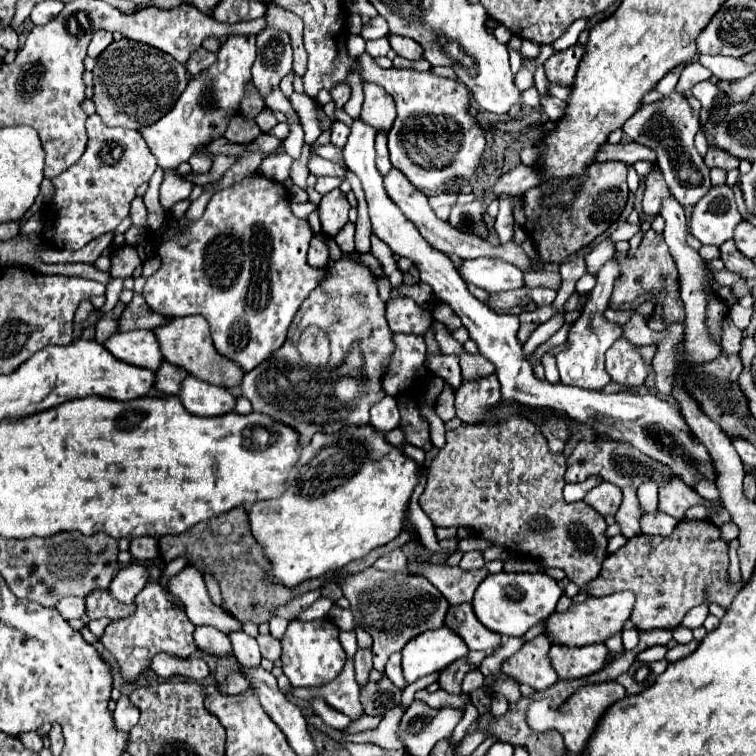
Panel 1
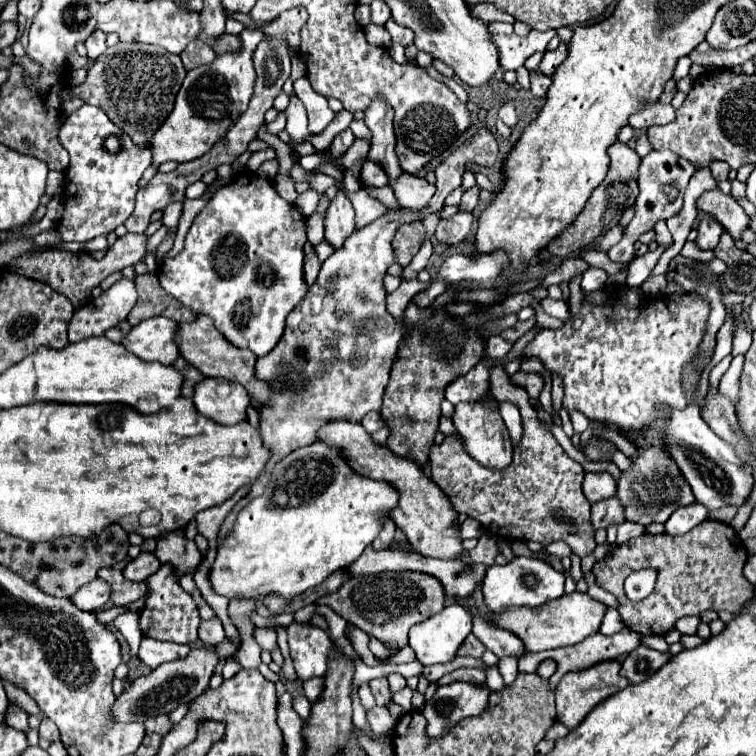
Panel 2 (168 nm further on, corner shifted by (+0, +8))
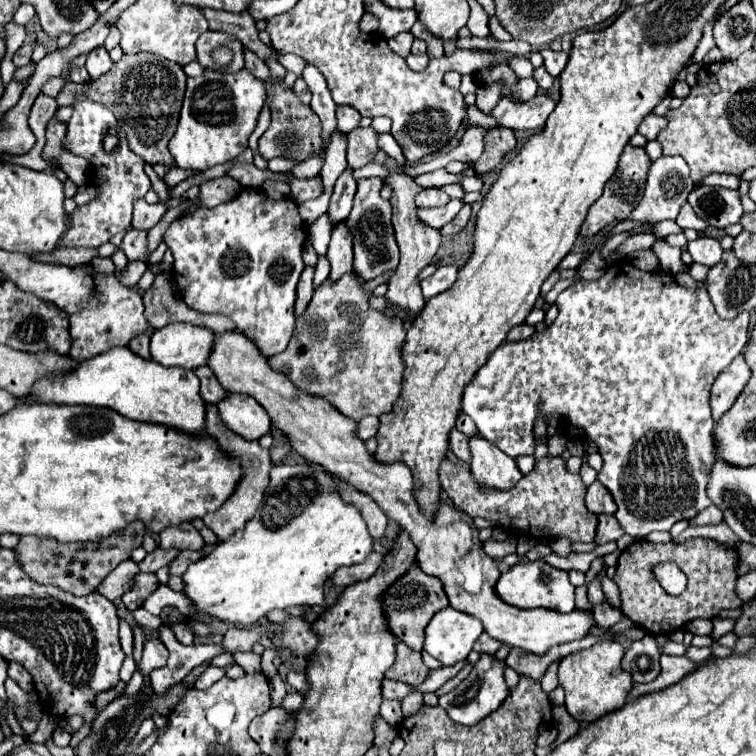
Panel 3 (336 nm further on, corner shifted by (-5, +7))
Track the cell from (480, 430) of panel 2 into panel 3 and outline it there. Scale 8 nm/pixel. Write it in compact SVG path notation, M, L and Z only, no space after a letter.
M481 434L469 438L473 462L471 472L477 478L479 488L507 490L513 488L523 476L511 456L505 456L497 446L489 444Z

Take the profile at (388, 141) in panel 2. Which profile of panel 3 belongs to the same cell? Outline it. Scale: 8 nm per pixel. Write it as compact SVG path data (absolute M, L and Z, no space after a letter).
M387 158L385 166L389 168L391 176L387 178L387 184L393 188L393 198L391 198L391 206L393 206L393 228L395 228L395 236L397 236L397 244L399 244L399 250L401 250L401 262L393 274L393 280L387 282L389 290L385 294L385 300L387 300L387 310L383 310L385 316L389 318L397 318L397 310L405 310L407 316L409 316L409 322L413 322L423 306L425 306L425 298L421 294L421 286L419 286L419 272L431 264L439 244L441 244L441 234L439 230L435 228L427 228L425 224L419 222L417 214L415 214L415 196L419 190L423 190L423 186L417 186L415 180L401 170L401 166L393 160L393 158Z

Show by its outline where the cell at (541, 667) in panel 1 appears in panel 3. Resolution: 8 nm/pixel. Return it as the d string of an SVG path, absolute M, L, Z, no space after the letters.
M557 662L555 664L551 664L549 668L547 668L547 674L543 676L543 680L541 680L541 688L549 694L553 688L557 688L559 686L559 682L557 682Z

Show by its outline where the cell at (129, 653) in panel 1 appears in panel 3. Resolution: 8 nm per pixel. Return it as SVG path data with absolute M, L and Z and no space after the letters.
M181 552L181 554L171 562L171 570L169 570L169 574L183 576L185 570L189 568L189 564L195 562L195 560L201 560L201 558L203 558L203 552Z

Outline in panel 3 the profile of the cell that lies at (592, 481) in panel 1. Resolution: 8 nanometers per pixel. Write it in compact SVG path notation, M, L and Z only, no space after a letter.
M597 480L587 488L585 506L593 514L615 514L615 504L609 496L609 490L605 490Z

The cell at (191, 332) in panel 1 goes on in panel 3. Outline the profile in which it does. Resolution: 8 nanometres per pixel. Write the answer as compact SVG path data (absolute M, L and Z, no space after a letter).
M239 332L219 334L209 358L209 368L215 372L219 384L227 392L253 396L267 410L273 426L287 436L291 448L299 456L303 456L311 464L325 466L331 474L369 494L379 504L379 508L411 536L413 544L417 546L417 566L425 574L441 580L449 604L481 620L485 632L491 638L505 642L513 648L523 648L525 652L541 654L547 652L551 646L579 640L589 634L591 626L595 624L591 612L573 610L569 614L561 614L545 608L521 610L505 604L495 592L495 584L501 572L497 568L497 562L483 552L483 542L479 540L479 530L473 520L447 504L441 504L433 522L427 520L411 492L411 470L403 462L375 462L375 458L367 452L365 442L355 436L353 428L357 428L357 422L335 410L325 398L299 390L285 374L275 372L269 366L267 358L261 356L259 348L249 338Z

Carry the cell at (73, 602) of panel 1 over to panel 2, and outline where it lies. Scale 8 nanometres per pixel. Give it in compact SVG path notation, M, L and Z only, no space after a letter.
M102 579L90 581L88 585L80 587L76 595L72 595L72 601L82 611L98 611L104 607L104 603L108 603L108 599L110 599L110 589Z

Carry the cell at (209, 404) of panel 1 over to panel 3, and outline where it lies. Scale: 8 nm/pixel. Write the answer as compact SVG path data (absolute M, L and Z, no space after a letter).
M231 394L217 404L221 420L245 440L259 440L271 432L271 420L259 402L245 394Z

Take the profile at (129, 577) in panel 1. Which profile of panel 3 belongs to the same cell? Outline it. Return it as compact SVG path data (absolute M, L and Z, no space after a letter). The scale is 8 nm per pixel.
M157 548L157 550L153 550L151 554L145 556L145 560L139 564L139 568L141 568L141 572L157 572L159 568L167 566L169 562L173 562L177 554L179 554L179 552L177 552L175 548L171 548L171 550Z

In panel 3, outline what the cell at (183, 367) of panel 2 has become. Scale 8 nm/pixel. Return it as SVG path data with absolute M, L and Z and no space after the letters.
M201 366L195 370L197 378L201 380L201 398L207 404L217 404L221 400L225 400L229 396L229 392L219 384L219 380L215 378L213 370L209 366Z

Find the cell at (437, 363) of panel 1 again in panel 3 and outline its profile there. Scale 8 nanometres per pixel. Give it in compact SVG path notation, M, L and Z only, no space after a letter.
M629 258L615 260L619 264L609 264L601 278L597 280L577 280L573 286L569 286L565 292L559 294L557 306L559 316L557 320L547 326L543 332L535 332L533 336L521 340L521 342L505 342L499 346L493 356L489 356L487 364L477 372L473 382L465 388L463 394L463 412L475 422L479 434L495 444L501 452L505 452L511 458L533 454L535 452L535 420L537 412L543 416L543 420L557 418L563 422L563 426L569 430L581 430L587 440L593 440L599 446L599 454L603 458L603 468L597 474L597 480L611 492L617 512L615 518L621 524L621 528L631 536L647 536L655 530L671 530L671 526L679 520L691 520L701 510L709 508L713 502L709 502L707 496L707 482L709 482L709 468L713 468L713 418L711 418L711 406L709 406L709 394L715 378L739 356L747 344L747 324L749 324L749 312L739 314L731 322L723 322L715 306L709 300L709 294L705 288L683 288L677 284L675 276L667 272L643 272L637 266L631 264Z

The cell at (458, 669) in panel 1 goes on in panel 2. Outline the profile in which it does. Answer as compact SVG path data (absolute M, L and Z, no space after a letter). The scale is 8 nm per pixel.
M468 635L460 647L460 651L456 655L470 655L470 657L482 657L482 653L486 651L486 647L474 637L474 635Z

